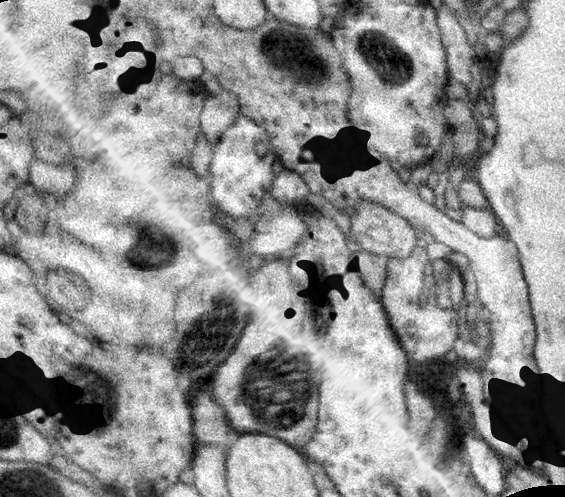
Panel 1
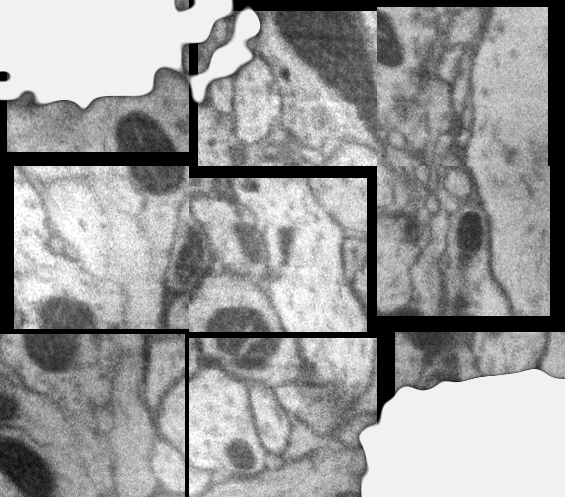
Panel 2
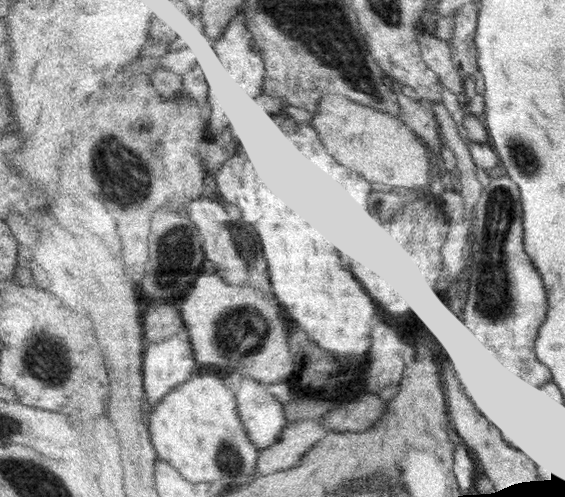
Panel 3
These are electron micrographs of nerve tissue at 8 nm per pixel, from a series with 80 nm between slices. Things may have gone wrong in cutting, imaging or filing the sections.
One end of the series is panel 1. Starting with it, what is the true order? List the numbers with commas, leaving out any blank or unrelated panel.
1, 2, 3

